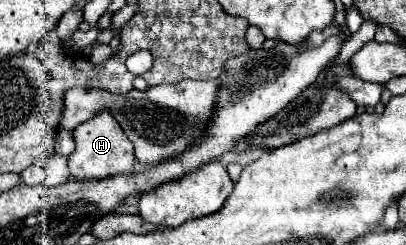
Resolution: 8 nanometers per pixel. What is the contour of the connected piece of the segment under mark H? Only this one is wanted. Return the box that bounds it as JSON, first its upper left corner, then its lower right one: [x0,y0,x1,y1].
[68,111,136,181]

